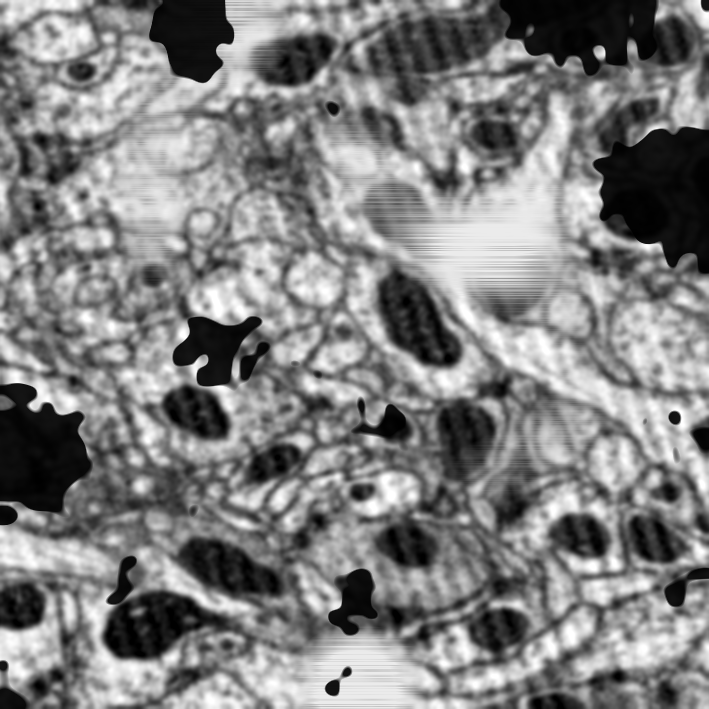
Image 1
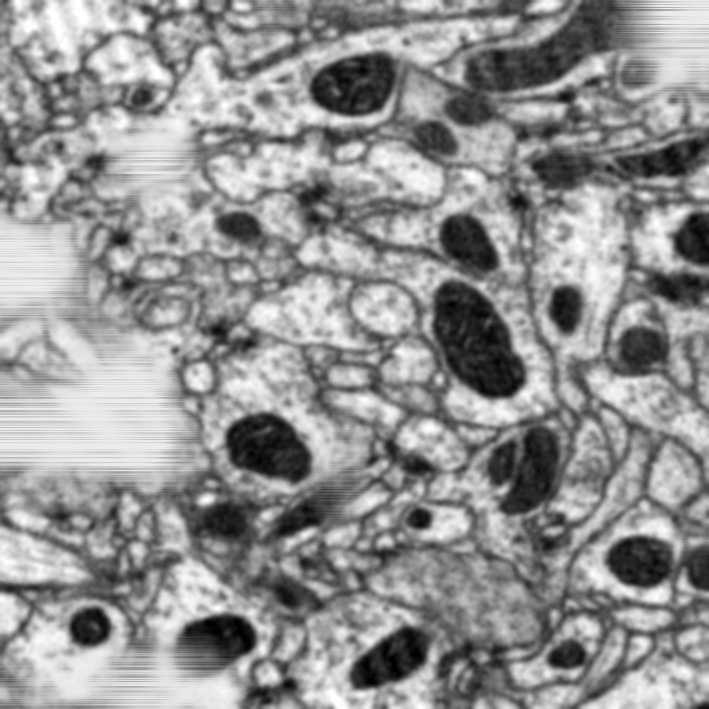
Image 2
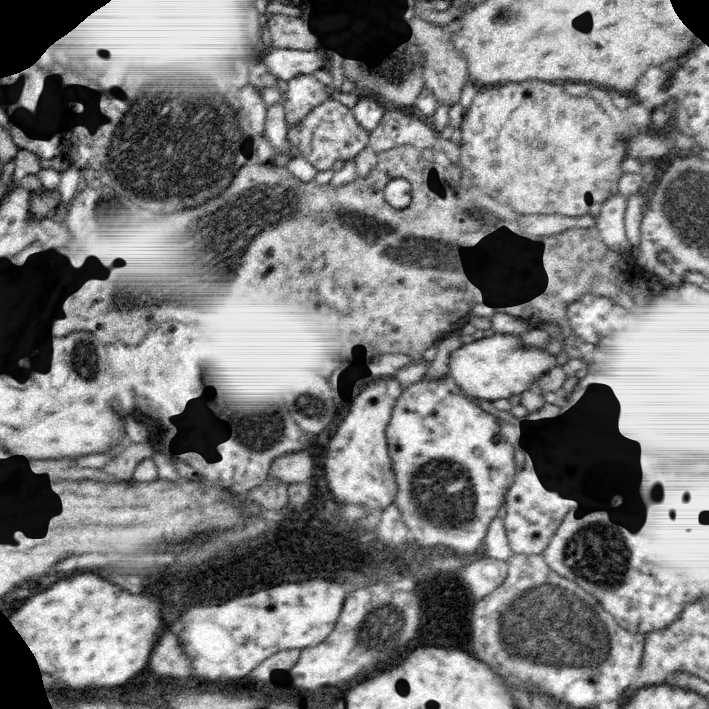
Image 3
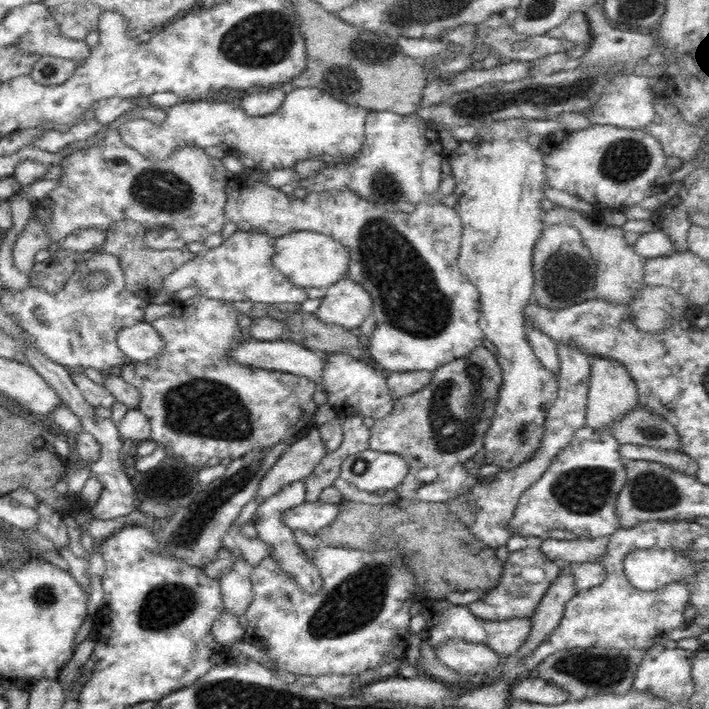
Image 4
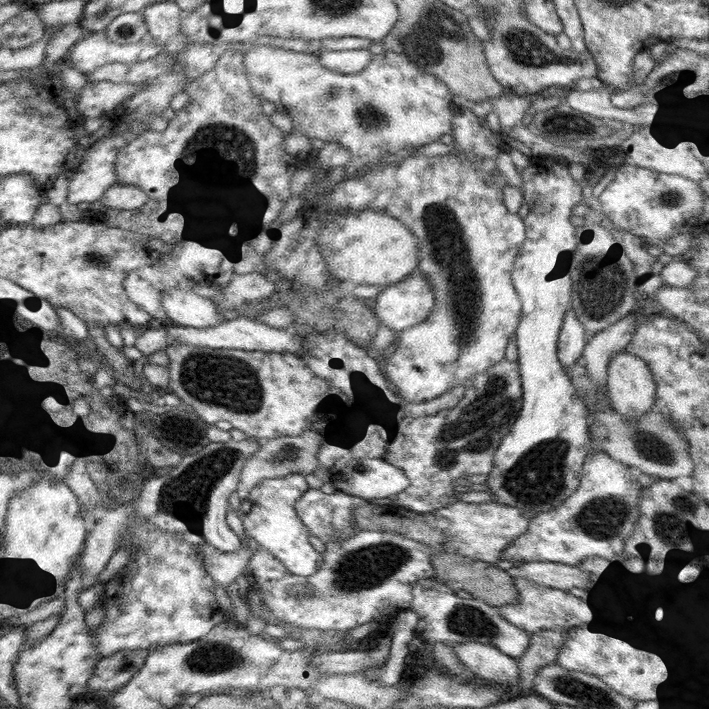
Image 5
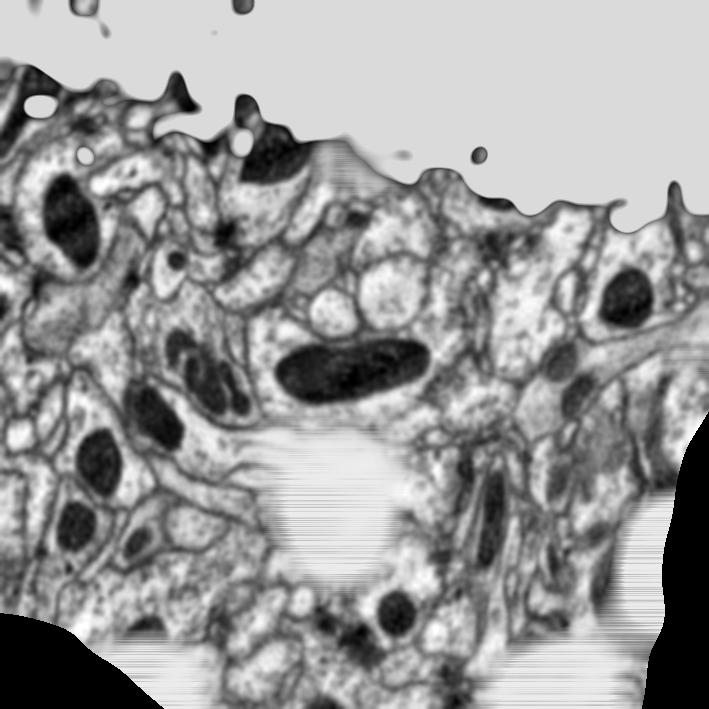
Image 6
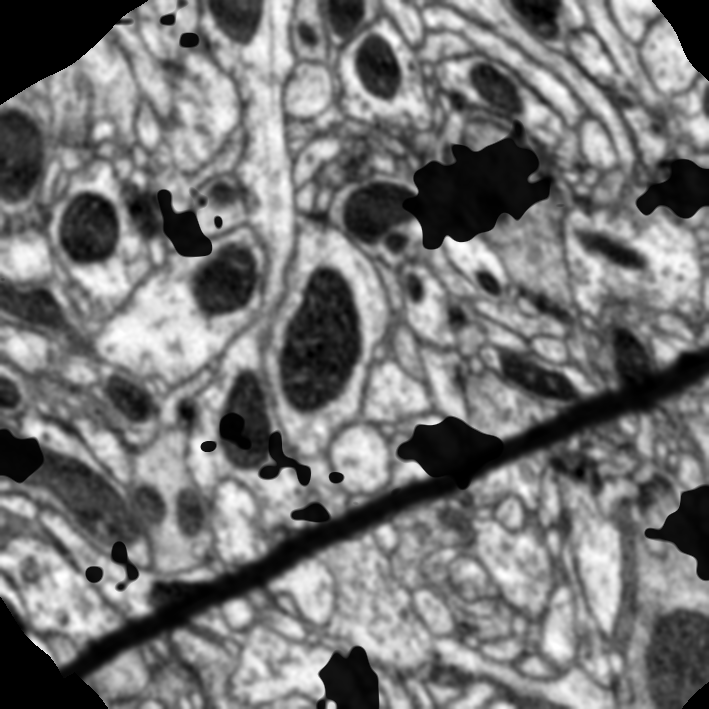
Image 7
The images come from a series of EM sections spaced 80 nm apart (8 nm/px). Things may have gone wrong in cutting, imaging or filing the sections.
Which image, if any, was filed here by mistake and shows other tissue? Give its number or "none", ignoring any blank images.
3

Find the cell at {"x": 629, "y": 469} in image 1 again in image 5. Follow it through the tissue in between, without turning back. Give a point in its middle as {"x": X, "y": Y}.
{"x": 630, "y": 389}

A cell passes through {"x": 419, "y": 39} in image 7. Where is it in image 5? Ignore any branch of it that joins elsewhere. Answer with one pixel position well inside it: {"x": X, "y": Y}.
{"x": 539, "y": 573}

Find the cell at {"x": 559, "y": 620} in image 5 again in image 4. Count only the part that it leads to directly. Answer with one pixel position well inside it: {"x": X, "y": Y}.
{"x": 514, "y": 597}

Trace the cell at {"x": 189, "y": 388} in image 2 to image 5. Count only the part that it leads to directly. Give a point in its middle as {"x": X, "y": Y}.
{"x": 185, "y": 309}

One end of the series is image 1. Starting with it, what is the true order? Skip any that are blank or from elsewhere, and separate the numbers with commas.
1, 7, 2, 4, 6, 5

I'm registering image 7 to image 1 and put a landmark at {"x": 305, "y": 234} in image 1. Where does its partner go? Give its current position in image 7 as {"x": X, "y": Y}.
{"x": 326, "y": 497}

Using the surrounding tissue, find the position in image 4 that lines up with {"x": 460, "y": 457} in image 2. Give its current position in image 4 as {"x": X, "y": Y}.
{"x": 399, "y": 402}

